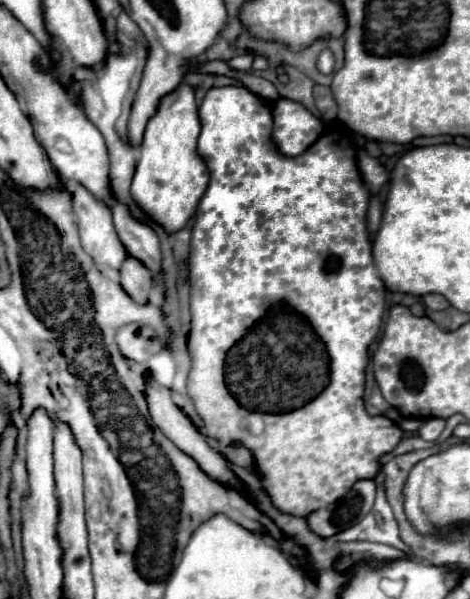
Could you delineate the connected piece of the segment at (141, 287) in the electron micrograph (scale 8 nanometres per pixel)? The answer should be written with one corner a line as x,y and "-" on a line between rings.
127,257
121,267
121,287
125,293
137,303
149,303
149,295
153,289
151,271
137,259

